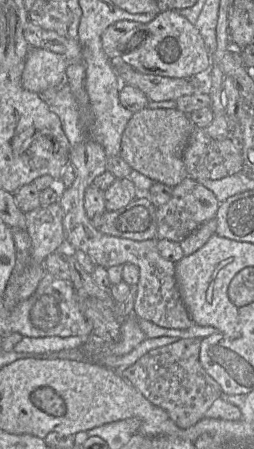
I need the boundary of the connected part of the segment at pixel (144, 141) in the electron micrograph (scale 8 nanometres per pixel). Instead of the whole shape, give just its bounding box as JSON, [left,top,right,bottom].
[120,107,194,188]

